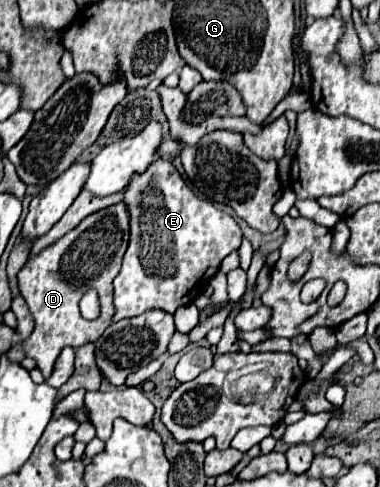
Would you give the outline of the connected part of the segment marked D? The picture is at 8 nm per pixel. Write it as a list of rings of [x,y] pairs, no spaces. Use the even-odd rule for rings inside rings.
[[[117,203],[117,205],[101,209],[93,215],[89,215],[87,219],[83,219],[73,231],[69,231],[59,241],[55,241],[53,245],[43,249],[37,257],[31,257],[23,265],[23,269],[19,271],[19,275],[17,275],[19,289],[21,289],[21,295],[25,297],[29,311],[35,319],[35,329],[27,339],[21,341],[21,347],[25,351],[25,357],[35,359],[35,363],[41,369],[45,379],[49,379],[49,375],[53,373],[53,365],[57,361],[57,355],[63,351],[63,347],[67,347],[67,345],[79,347],[79,345],[85,345],[89,341],[97,341],[103,335],[105,327],[111,323],[111,317],[113,317],[113,279],[119,273],[121,259],[123,259],[123,253],[127,249],[127,241],[129,241],[129,213],[127,213],[123,203]],[[89,289],[95,289],[99,293],[99,303],[101,303],[101,315],[93,321],[85,319],[79,311],[79,301],[81,301],[83,293],[87,293]]]

